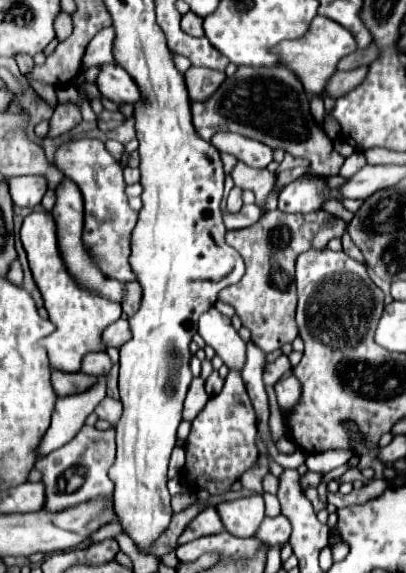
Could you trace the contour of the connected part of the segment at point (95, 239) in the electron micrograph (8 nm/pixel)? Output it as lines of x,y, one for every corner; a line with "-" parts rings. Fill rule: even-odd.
75,139
63,143
55,153
55,167
65,173
67,179
79,185
85,199
85,231
83,241
87,243
95,263
101,271
117,281
135,281
135,273
129,265
131,231
137,223
137,211
127,203
125,181
121,165
109,155
105,143
99,139

